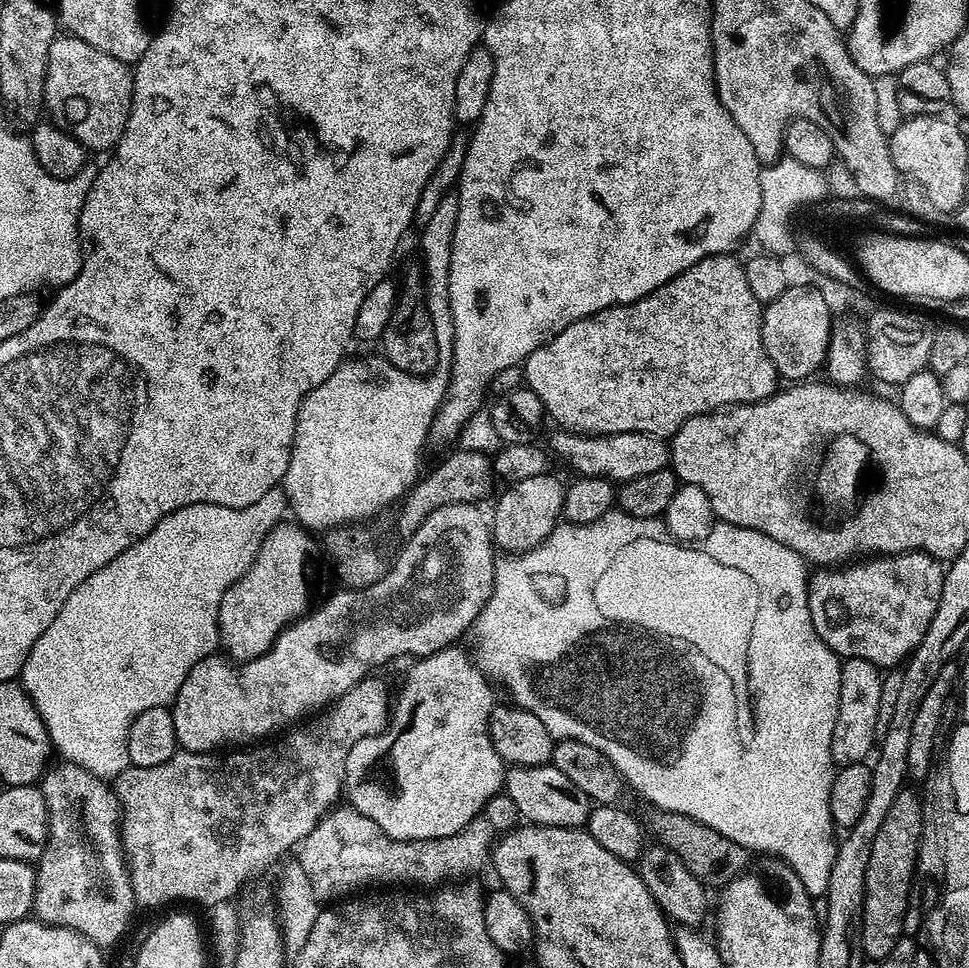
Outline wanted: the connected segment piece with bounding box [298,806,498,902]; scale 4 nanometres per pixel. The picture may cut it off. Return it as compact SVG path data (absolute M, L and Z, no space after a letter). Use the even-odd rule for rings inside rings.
M337 806L330 812L325 812L322 819L318 822L318 826L314 826L314 830L310 830L310 834L306 834L306 838L300 841L298 845L298 863L302 866L302 870L306 874L306 878L310 878L310 890L314 890L314 898L321 902L336 902L341 898L347 897L349 894L359 893L367 884L380 884L376 886L412 886L408 884L432 884L428 886L438 886L450 876L468 876L471 872L476 872L479 868L487 869L490 864L493 847L498 839L498 834L494 830L494 826L490 826L490 822L486 822L483 818L471 820L458 834L450 834L442 838L426 838L425 840L399 840L398 838L390 838L390 834L386 834L386 830L382 830L382 826L378 826L378 822L370 822L370 818L366 818L366 814L359 812L357 808L351 806Z

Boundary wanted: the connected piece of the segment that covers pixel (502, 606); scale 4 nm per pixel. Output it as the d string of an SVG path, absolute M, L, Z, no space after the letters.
M619 510L610 511L602 518L598 518L589 524L561 523L536 548L506 559L510 560L504 560L504 558L497 559L496 577L494 578L492 593L484 609L478 614L476 623L470 629L470 637L472 636L473 642L476 643L474 663L484 673L485 677L492 682L501 680L508 687L509 694L516 699L513 701L519 707L530 710L530 714L537 716L542 721L542 726L546 726L546 730L550 730L550 734L556 740L586 742L586 746L594 746L594 750L606 754L606 758L610 758L612 765L619 770L621 781L627 787L629 784L638 795L645 796L653 804L651 806L653 809L661 812L686 814L690 818L694 818L698 822L702 822L706 826L718 830L718 834L722 834L726 838L738 842L746 850L751 850L752 852L754 850L756 854L767 854L784 860L794 870L794 874L798 874L798 878L806 886L809 896L813 898L823 897L830 886L830 866L834 866L834 858L836 857L836 849L838 847L837 837L832 837L834 825L832 823L832 815L830 814L830 786L832 785L834 775L832 739L834 738L834 722L838 718L840 665L842 660L836 653L828 649L826 642L822 642L822 638L818 638L818 630L814 630L814 622L810 618L810 606L808 605L810 572L806 567L805 560L794 550L790 550L790 546L782 546L782 542L774 542L774 538L770 538L758 530L750 530L749 528L723 522L716 522L713 525L709 536L703 541L702 546L689 546L687 543L677 543L669 537L663 519L634 518L630 514Z

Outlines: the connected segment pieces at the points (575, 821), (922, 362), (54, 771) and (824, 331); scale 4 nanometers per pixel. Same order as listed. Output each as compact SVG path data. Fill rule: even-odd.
M551 763L540 768L509 767L504 774L503 791L518 806L521 817L527 823L542 826L562 826L563 828L584 828L588 822L590 801L562 770L552 767Z
M880 308L866 320L866 368L884 384L899 386L928 368L933 329L912 312Z
M60 762L57 768L52 766L45 771L38 787L46 798L48 845L35 865L36 893L32 899L35 919L74 930L101 946L119 942L120 935L132 920L134 909L132 883L120 846L120 804L116 801L115 791L104 784L107 783L101 777L90 774L90 770L82 770L77 764Z
M810 285L790 286L762 308L762 346L777 373L788 382L804 382L825 367L834 317L820 289Z

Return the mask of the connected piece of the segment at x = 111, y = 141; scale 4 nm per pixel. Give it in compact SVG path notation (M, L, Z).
M71 34L57 35L50 46L48 65L46 66L46 82L44 83L44 103L51 123L69 132L85 149L115 149L124 127L128 124L128 112L132 109L132 77L133 69L118 58L90 46L90 42L82 42L82 38Z

